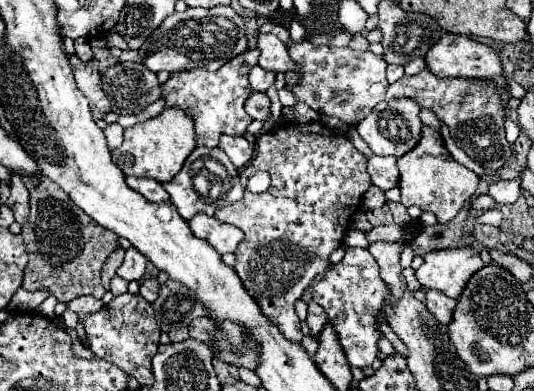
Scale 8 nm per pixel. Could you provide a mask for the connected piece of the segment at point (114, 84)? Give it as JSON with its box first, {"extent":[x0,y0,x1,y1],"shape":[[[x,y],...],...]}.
{"extent":[100,62,160,114],"shape":[[[118,62],[106,68],[100,84],[116,114],[138,114],[160,98],[156,74],[140,62]]]}

